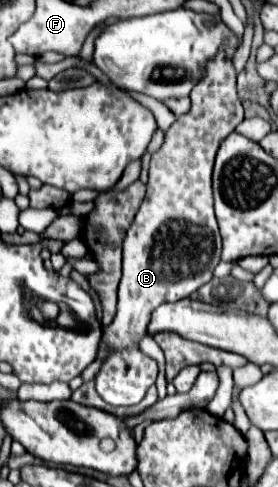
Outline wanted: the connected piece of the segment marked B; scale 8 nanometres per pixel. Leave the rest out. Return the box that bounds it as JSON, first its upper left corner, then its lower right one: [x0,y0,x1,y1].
[94,52,244,406]

